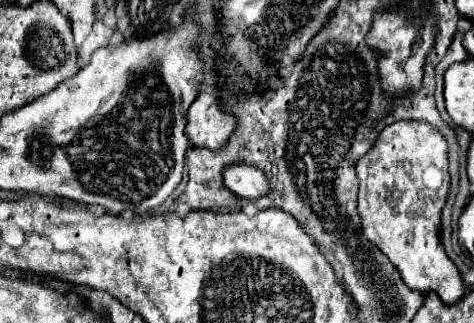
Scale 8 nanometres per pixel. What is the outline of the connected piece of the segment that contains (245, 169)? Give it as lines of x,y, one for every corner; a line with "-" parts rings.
232,161
227,164
223,180
227,188
244,199
258,199
272,191
266,173
260,167
242,161

